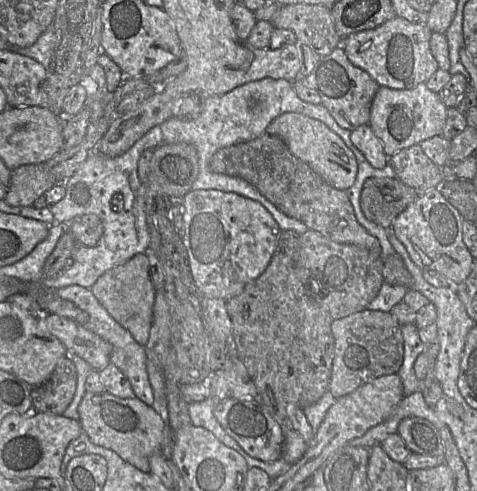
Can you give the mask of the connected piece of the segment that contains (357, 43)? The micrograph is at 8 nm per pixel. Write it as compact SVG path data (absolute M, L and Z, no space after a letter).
M395 16L374 29L351 34L342 40L348 60L367 72L380 87L409 89L425 83L438 69L430 50L432 31L426 24L413 24Z

